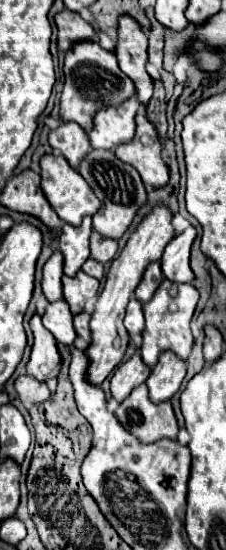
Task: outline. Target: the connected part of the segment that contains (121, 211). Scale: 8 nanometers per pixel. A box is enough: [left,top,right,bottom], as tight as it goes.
[78,149,146,239]

